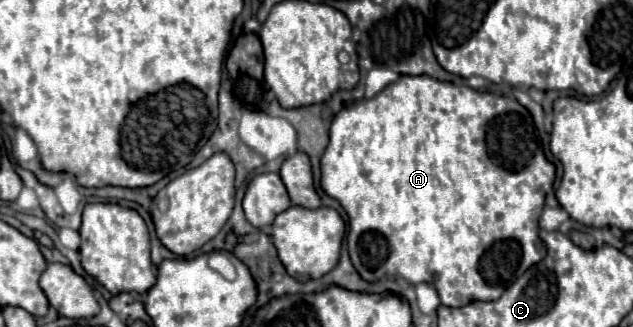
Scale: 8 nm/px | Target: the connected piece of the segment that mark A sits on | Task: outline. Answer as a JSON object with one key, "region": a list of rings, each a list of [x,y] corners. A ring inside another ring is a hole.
{"region":[[[399,76],[393,84],[385,86],[373,98],[363,98],[345,106],[331,124],[329,144],[321,158],[321,188],[345,208],[349,216],[347,248],[357,272],[369,280],[377,282],[387,276],[401,276],[411,284],[429,282],[437,288],[441,304],[445,306],[465,306],[473,300],[497,300],[527,268],[545,258],[545,244],[539,240],[539,216],[545,204],[547,192],[553,188],[555,166],[547,160],[541,140],[537,136],[531,114],[517,100],[507,96],[497,96],[491,92],[477,92],[471,86],[455,86],[451,82],[433,80],[431,76]],[[501,114],[501,142],[497,136],[495,120]]]}

